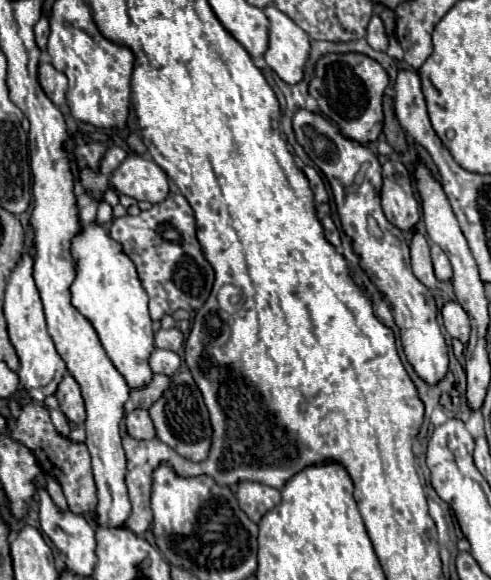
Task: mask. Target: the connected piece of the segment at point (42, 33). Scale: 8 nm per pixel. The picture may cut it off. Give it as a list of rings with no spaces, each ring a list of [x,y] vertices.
[[[42,16],[34,28],[36,32],[36,42],[40,46],[40,50],[46,50],[46,42],[48,42],[48,34],[50,34],[50,26],[48,26],[48,18]]]

